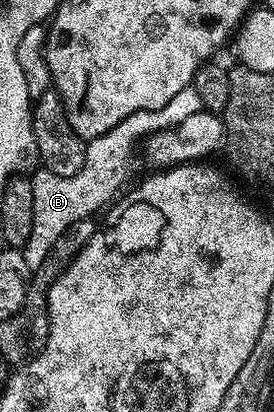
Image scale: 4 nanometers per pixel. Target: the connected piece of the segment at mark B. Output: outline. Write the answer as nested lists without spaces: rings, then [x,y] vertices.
[[[193,85],[188,86],[183,88],[183,92],[171,96],[163,109],[154,110],[148,115],[150,127],[145,122],[137,123],[138,119],[132,117],[115,124],[115,128],[103,132],[103,136],[88,139],[83,168],[79,168],[75,176],[59,176],[44,168],[34,169],[31,181],[35,192],[35,216],[31,216],[31,240],[27,240],[23,251],[30,271],[35,272],[41,267],[55,240],[59,240],[59,236],[63,236],[63,232],[67,232],[75,220],[93,218],[96,210],[104,211],[122,193],[121,185],[129,178],[129,161],[133,158],[133,149],[137,144],[139,146],[143,136],[150,131],[177,126],[187,120],[187,116],[195,116],[195,112],[202,108],[199,92],[195,92]]]

